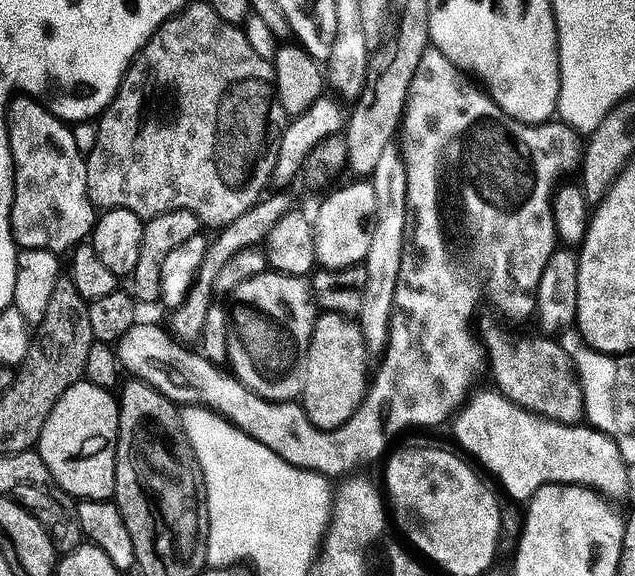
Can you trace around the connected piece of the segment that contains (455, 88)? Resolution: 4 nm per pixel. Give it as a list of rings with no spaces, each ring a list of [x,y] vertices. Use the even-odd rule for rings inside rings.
[[[429,46],[426,53],[422,53],[422,61],[418,61],[418,73],[414,73],[414,81],[408,90],[408,100],[404,110],[404,121],[402,124],[402,139],[404,137],[404,147],[402,154],[406,165],[406,177],[408,178],[408,214],[410,216],[410,242],[404,249],[404,260],[400,270],[400,280],[396,290],[396,310],[392,313],[392,332],[388,338],[388,349],[379,360],[380,369],[375,370],[374,378],[371,380],[368,395],[364,399],[364,404],[342,425],[337,431],[327,431],[318,429],[314,421],[306,413],[306,409],[296,401],[290,403],[275,403],[269,399],[262,398],[258,393],[254,393],[245,383],[241,383],[235,375],[229,373],[223,366],[216,366],[203,354],[187,351],[187,346],[177,342],[167,330],[164,331],[156,323],[137,322],[136,326],[120,338],[118,344],[119,364],[125,372],[129,371],[129,376],[142,380],[146,385],[158,389],[171,403],[183,405],[184,407],[206,407],[219,412],[228,419],[242,433],[248,434],[256,442],[266,445],[267,449],[272,449],[274,453],[296,466],[298,470],[313,471],[314,474],[327,476],[332,481],[340,481],[345,477],[352,477],[361,469],[368,469],[371,463],[376,463],[385,458],[393,450],[395,441],[399,435],[404,435],[407,431],[412,431],[415,427],[440,427],[444,422],[447,424],[459,412],[460,408],[468,402],[477,386],[476,378],[486,371],[486,347],[479,338],[472,336],[472,322],[476,319],[476,310],[484,303],[484,298],[492,301],[493,305],[501,311],[508,319],[520,323],[523,319],[533,318],[537,314],[537,291],[542,275],[546,272],[546,267],[550,264],[550,259],[558,250],[558,240],[556,238],[556,226],[554,225],[554,213],[552,212],[552,197],[556,193],[558,184],[565,177],[572,177],[579,172],[584,162],[585,144],[582,142],[580,132],[572,127],[566,126],[562,121],[543,123],[537,127],[526,125],[522,121],[514,121],[503,111],[487,91],[481,89],[469,76],[459,71],[437,47]]]

